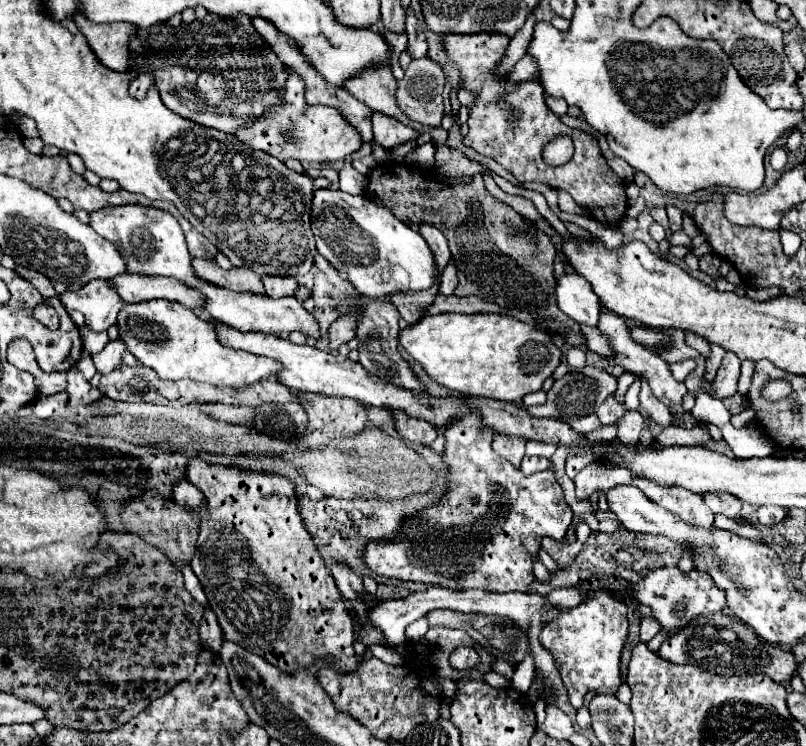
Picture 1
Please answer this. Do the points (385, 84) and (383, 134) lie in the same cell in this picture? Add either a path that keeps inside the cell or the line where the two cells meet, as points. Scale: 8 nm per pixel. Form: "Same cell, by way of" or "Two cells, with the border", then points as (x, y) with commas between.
Two cells, with the border (373, 113), (381, 112), (386, 114), (386, 116), (392, 116), (392, 118), (396, 118), (402, 124), (415, 129), (418, 134)

